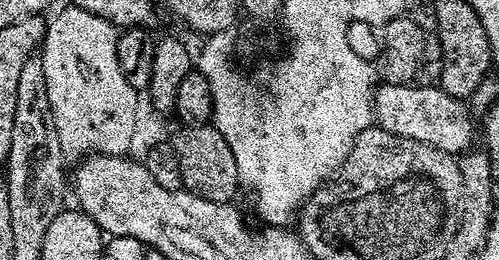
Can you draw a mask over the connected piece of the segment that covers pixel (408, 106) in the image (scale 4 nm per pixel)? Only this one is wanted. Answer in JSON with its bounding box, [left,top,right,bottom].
[373,84,477,155]

